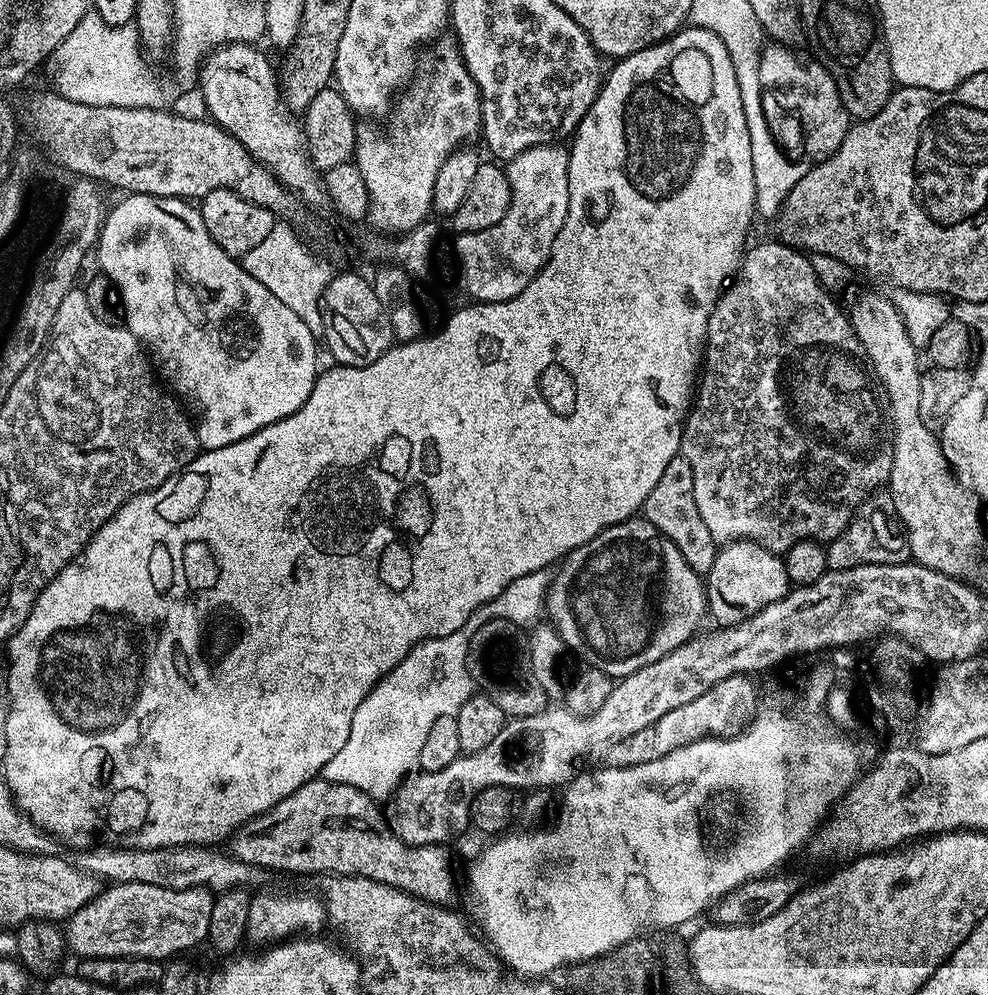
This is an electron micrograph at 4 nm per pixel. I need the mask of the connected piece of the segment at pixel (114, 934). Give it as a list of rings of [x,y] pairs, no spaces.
[[[126,882],[125,884],[114,884],[97,891],[95,898],[89,904],[83,904],[73,916],[69,916],[66,921],[66,944],[69,949],[77,952],[77,957],[87,958],[106,958],[107,956],[137,956],[138,958],[150,958],[167,962],[181,954],[188,954],[191,948],[196,948],[201,943],[207,941],[208,931],[210,930],[210,910],[214,899],[213,893],[207,888],[191,888],[190,890],[166,890],[162,886],[146,886],[146,882]]]

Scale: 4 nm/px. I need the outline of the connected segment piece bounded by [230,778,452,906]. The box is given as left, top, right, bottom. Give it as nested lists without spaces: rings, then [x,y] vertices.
[[[317,778],[298,786],[294,794],[282,798],[270,810],[255,816],[247,824],[236,829],[230,837],[230,855],[234,860],[251,864],[257,870],[269,868],[272,872],[305,872],[316,876],[325,872],[325,877],[361,876],[380,882],[430,904],[447,905],[448,895],[452,892],[452,876],[448,873],[448,856],[440,846],[414,848],[403,844],[392,829],[386,826],[386,816],[378,809],[377,801],[370,799],[362,790],[345,784],[335,784],[323,778]]]

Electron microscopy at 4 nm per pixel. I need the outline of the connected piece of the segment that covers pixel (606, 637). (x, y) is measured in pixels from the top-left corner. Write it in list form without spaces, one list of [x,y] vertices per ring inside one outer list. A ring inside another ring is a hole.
[[[633,518],[631,520],[623,520],[621,524],[610,526],[606,530],[602,530],[590,542],[586,542],[578,550],[569,552],[562,561],[562,572],[555,575],[552,589],[548,592],[548,607],[546,609],[547,615],[551,623],[554,625],[557,632],[560,633],[564,640],[565,649],[573,650],[578,655],[582,656],[589,665],[596,667],[600,671],[604,671],[606,675],[611,678],[619,678],[622,676],[629,676],[638,670],[642,670],[642,666],[658,662],[658,658],[662,658],[666,654],[670,654],[670,650],[678,650],[678,646],[682,646],[691,640],[693,636],[701,631],[704,616],[709,615],[708,610],[708,589],[706,587],[706,580],[701,573],[695,572],[691,566],[686,562],[686,558],[682,558],[682,554],[678,550],[678,546],[674,546],[674,542],[670,542],[670,538],[666,538],[657,530],[649,520],[643,518]],[[596,603],[589,612],[584,612],[580,616],[580,612],[576,607],[584,608],[587,604]]]

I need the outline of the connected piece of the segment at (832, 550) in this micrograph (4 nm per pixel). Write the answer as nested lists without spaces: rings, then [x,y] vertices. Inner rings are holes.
[[[880,490],[868,497],[856,510],[846,530],[827,545],[827,567],[853,568],[867,564],[907,564],[912,551],[908,545],[908,534],[894,506],[894,498]]]

